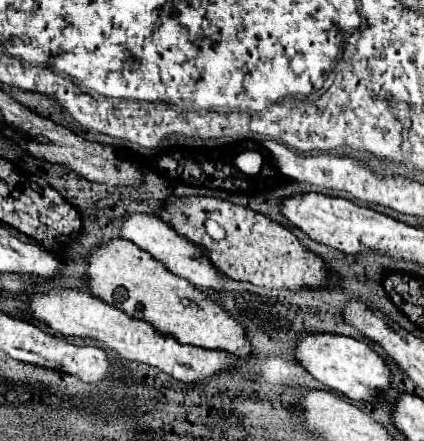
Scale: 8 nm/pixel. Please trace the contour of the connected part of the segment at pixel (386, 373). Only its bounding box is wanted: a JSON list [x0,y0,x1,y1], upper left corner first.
[296,334,390,402]

